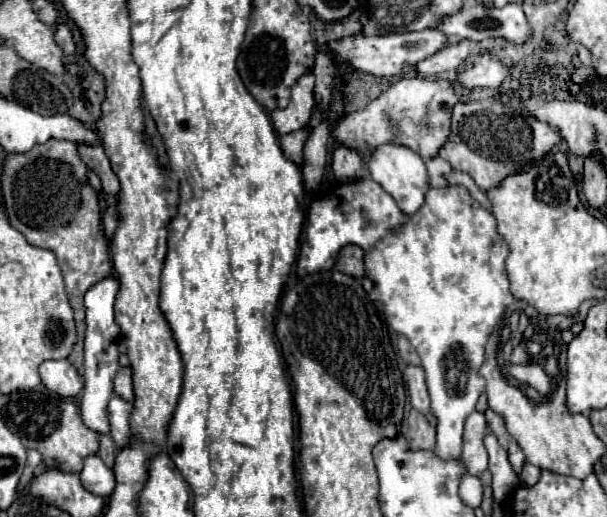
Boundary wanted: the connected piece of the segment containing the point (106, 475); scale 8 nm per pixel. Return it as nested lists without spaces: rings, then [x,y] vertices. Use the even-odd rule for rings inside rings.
[[[89,456],[85,460],[79,478],[81,478],[85,490],[89,490],[89,492],[93,492],[97,496],[103,496],[103,498],[107,498],[115,488],[113,470],[107,468],[101,462],[101,458],[97,458],[97,456]]]

